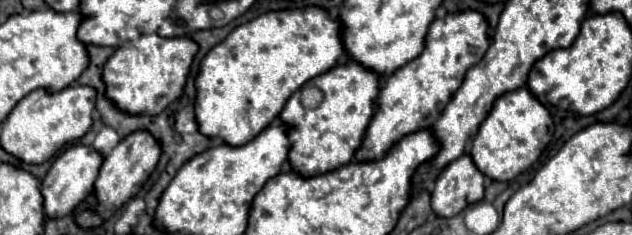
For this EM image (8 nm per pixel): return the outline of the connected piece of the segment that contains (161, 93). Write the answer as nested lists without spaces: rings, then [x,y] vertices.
[[[157,34],[141,36],[131,46],[117,48],[103,66],[105,98],[125,114],[157,116],[175,98],[181,96],[197,44],[189,38],[161,38]]]

